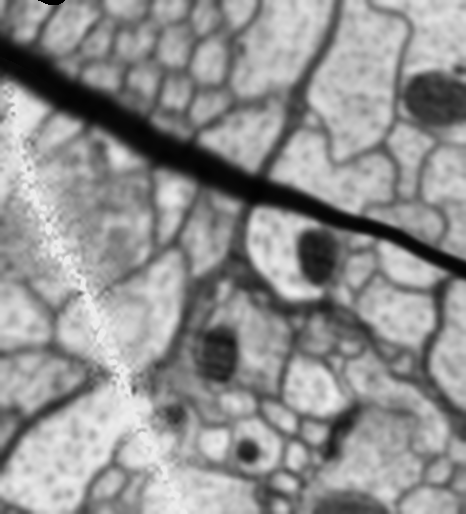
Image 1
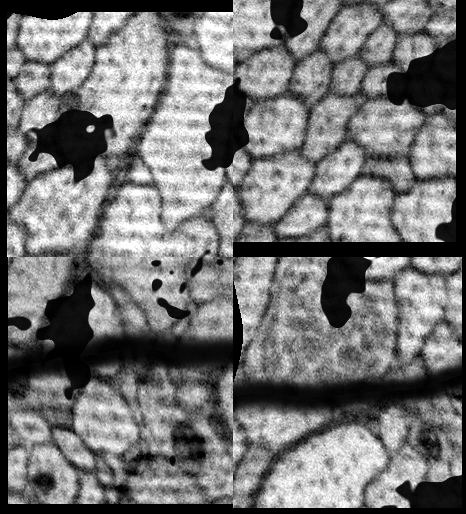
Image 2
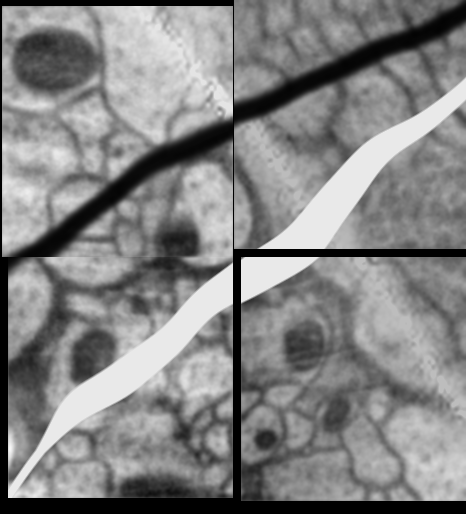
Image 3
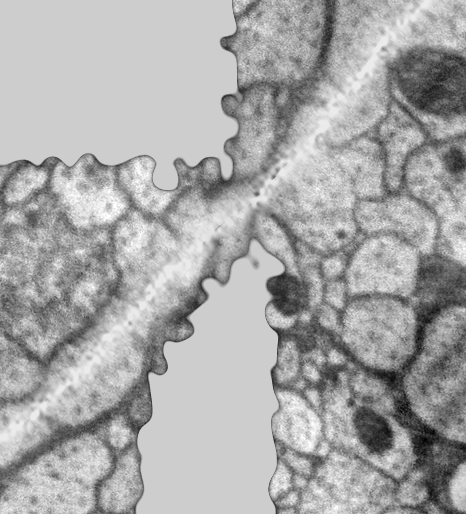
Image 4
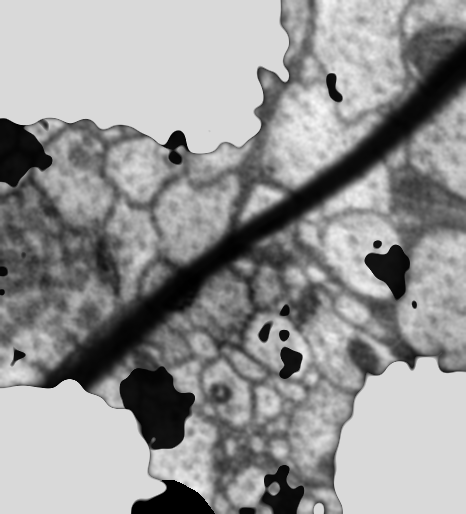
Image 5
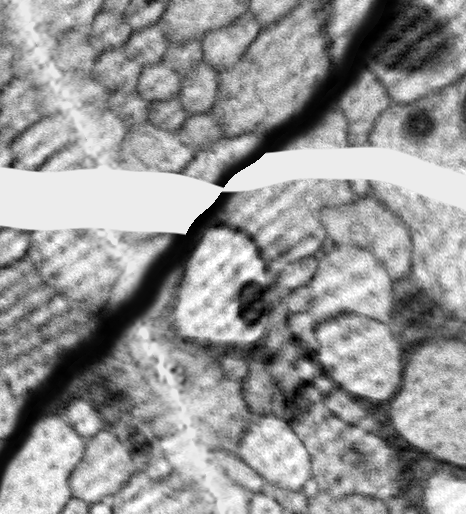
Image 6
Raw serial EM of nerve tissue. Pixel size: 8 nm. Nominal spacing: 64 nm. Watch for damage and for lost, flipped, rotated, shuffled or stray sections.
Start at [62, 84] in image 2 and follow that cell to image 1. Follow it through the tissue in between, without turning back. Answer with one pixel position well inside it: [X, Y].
[238, 6]

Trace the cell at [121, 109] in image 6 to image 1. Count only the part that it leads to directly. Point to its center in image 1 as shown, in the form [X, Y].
[143, 77]

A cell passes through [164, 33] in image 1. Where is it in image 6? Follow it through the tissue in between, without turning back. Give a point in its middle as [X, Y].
[157, 84]

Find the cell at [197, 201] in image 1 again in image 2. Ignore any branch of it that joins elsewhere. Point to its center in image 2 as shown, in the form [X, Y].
[446, 359]

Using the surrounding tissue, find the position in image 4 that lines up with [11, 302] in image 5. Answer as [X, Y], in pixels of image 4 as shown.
[4, 299]

